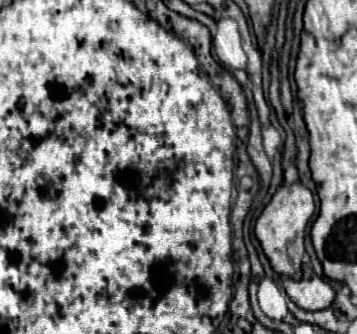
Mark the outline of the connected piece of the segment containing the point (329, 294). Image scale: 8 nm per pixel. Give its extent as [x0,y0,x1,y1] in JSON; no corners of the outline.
[284,266,336,312]

